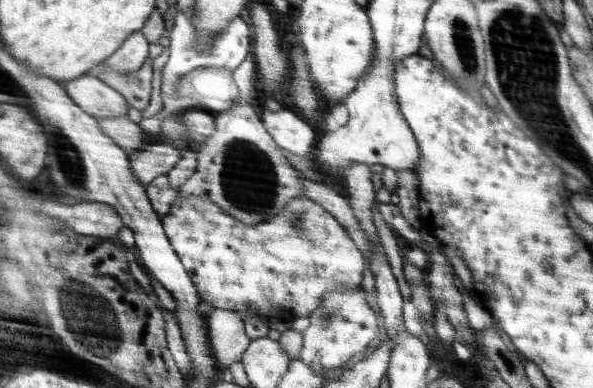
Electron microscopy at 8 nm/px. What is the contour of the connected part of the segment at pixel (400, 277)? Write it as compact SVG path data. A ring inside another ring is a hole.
M376 204L371 207L371 211L376 230L378 231L382 246L384 247L384 252L386 252L387 261L389 262L392 270L392 275L396 278L396 283L398 283L400 293L404 298L403 302L406 302L406 300L411 299L412 290L409 289L410 285L404 276L403 258L399 254L396 239L392 232L392 227L383 219L383 216L378 210Z

